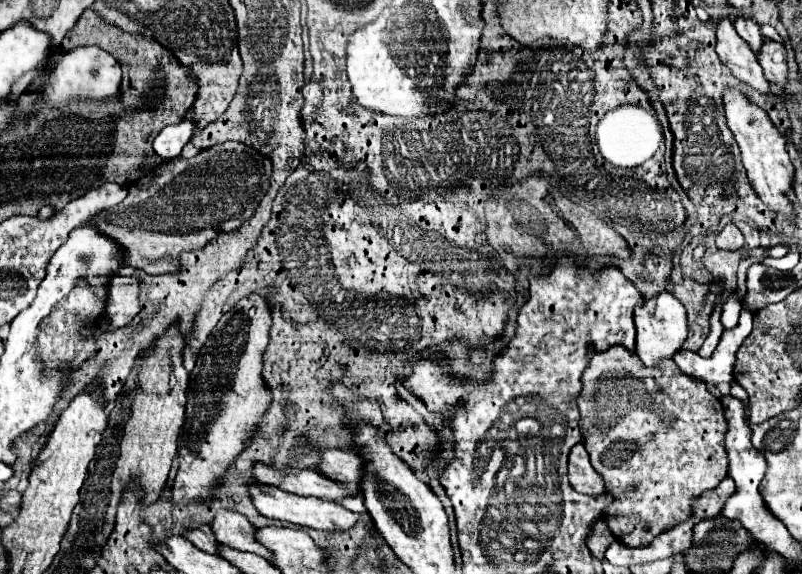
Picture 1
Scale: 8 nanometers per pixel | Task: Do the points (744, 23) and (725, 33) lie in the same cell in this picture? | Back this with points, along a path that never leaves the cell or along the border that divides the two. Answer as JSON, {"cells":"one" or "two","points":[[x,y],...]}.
{"cells":"two","points":[[734,25],[738,35],[757,54]]}

